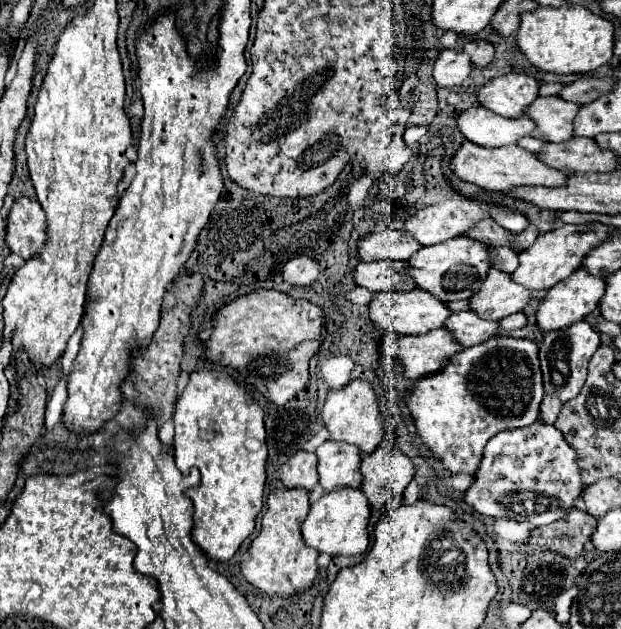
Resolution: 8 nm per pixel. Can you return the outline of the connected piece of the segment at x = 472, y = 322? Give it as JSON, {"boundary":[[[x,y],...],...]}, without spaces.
{"boundary":[[[464,311],[464,313],[452,313],[444,329],[452,333],[454,341],[462,347],[472,347],[478,343],[484,343],[486,339],[498,335],[498,321],[484,321],[474,315],[474,311]]]}

